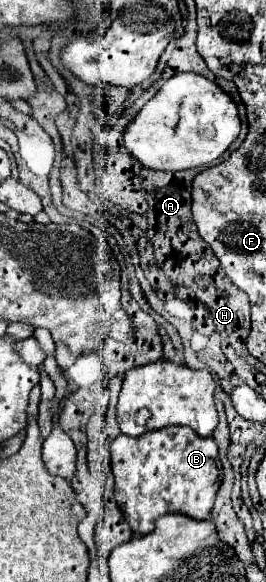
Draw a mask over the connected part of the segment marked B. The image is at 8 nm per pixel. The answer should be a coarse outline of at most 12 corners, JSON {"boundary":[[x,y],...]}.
{"boundary":[[189,426],[111,442],[135,538],[163,514],[207,520],[217,444]]}

